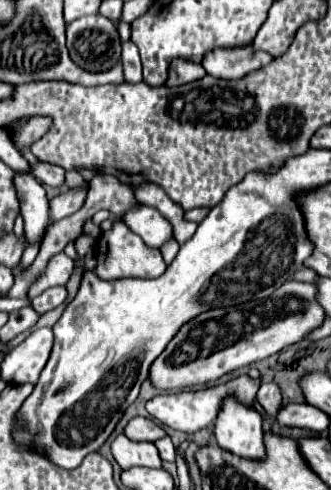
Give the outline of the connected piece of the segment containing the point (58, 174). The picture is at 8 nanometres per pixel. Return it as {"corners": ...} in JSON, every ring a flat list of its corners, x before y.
{"corners":[[38,162,31,165,32,174,42,183,57,187,64,183,66,171,53,164]]}

